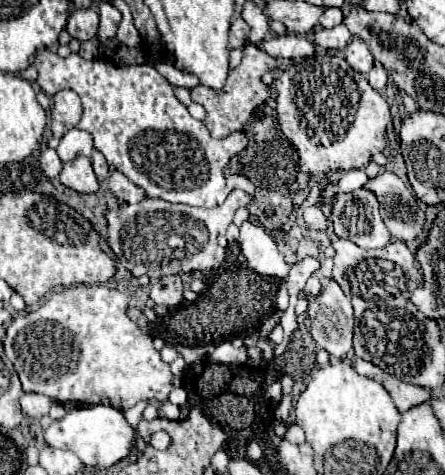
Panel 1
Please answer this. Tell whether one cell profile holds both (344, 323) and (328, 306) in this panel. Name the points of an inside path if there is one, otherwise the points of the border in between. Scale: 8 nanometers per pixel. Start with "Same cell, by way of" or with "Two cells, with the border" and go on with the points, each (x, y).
Same cell, by way of (338, 311)

